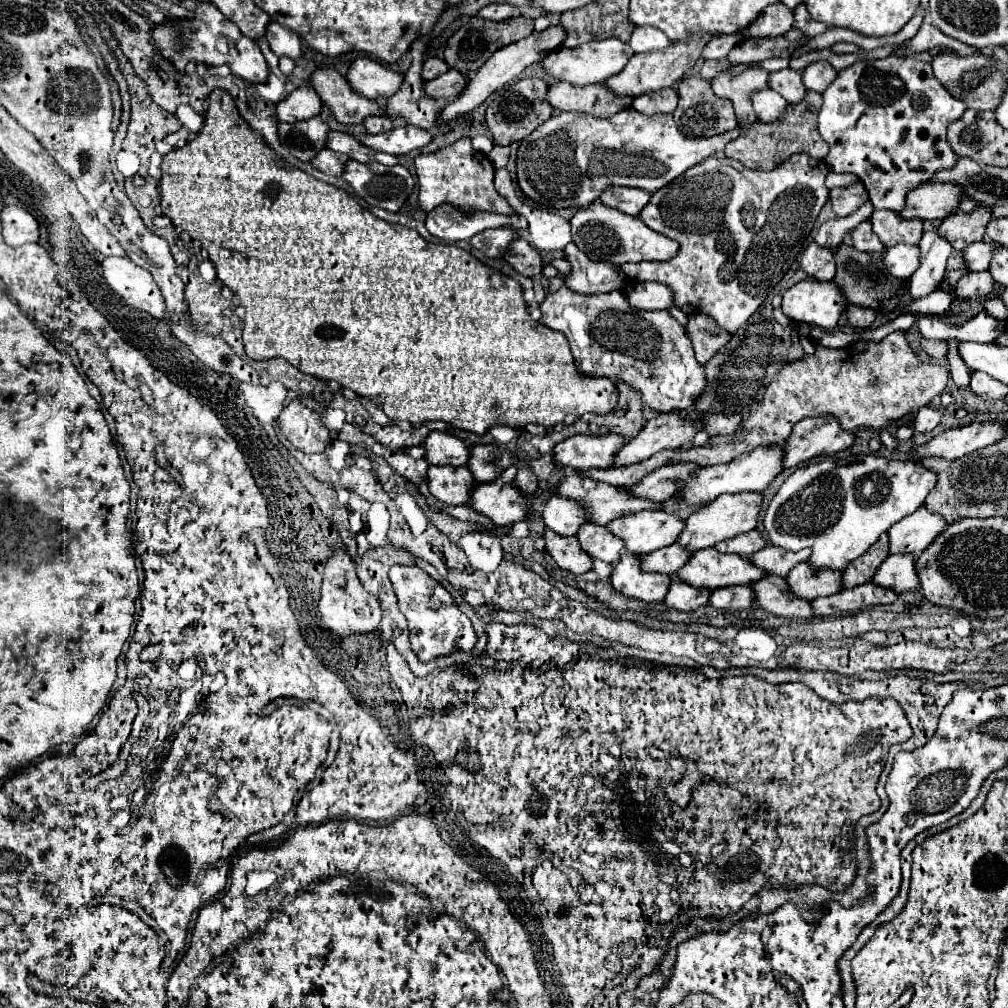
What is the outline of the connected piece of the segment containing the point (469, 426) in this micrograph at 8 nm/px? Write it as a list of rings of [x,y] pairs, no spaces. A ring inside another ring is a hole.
[[[215,89],[209,95],[209,109],[205,113],[205,125],[199,135],[189,141],[181,149],[173,149],[163,157],[161,171],[163,177],[159,181],[161,187],[161,209],[173,225],[185,229],[191,239],[201,241],[201,247],[209,251],[209,259],[215,263],[217,277],[223,285],[227,285],[241,301],[245,309],[243,317],[243,345],[249,359],[265,361],[271,357],[285,357],[293,367],[303,373],[315,375],[325,381],[339,381],[341,387],[353,389],[361,397],[369,397],[375,401],[391,421],[409,421],[409,423],[427,423],[427,421],[445,421],[457,429],[473,431],[477,435],[487,433],[491,425],[507,425],[513,429],[523,429],[525,425],[543,425],[555,427],[563,423],[565,415],[581,417],[585,413],[609,413],[617,405],[617,387],[615,381],[605,377],[585,377],[575,369],[575,361],[563,333],[557,333],[539,321],[533,321],[525,299],[523,287],[511,279],[503,277],[499,271],[483,265],[469,251],[455,247],[433,243],[429,245],[415,229],[387,223],[375,217],[369,209],[361,207],[349,193],[337,189],[329,183],[323,183],[301,169],[287,167],[289,163],[277,155],[257,133],[251,129],[247,121],[239,115],[235,101],[223,89]]]

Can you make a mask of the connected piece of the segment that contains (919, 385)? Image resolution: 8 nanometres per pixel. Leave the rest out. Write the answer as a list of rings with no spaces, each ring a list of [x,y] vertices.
[[[901,331],[889,333],[881,341],[863,341],[857,339],[845,349],[829,349],[815,343],[815,355],[803,355],[797,361],[791,361],[781,367],[777,377],[767,385],[763,399],[757,409],[749,413],[749,419],[741,421],[733,435],[715,435],[703,447],[691,449],[665,449],[663,453],[655,453],[647,461],[625,465],[625,467],[609,467],[609,469],[589,469],[581,471],[581,475],[591,477],[595,481],[607,481],[617,487],[637,485],[651,471],[667,465],[669,461],[691,461],[697,465],[717,465],[733,461],[735,457],[753,451],[759,445],[785,443],[793,425],[805,417],[817,417],[823,413],[833,415],[843,429],[857,427],[873,427],[883,429],[895,423],[909,423],[915,419],[917,411],[935,395],[941,395],[947,385],[949,373],[943,365],[923,363],[907,345]]]

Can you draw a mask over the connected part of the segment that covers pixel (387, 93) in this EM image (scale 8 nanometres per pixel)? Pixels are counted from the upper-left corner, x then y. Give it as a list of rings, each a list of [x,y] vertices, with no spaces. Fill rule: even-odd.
[[[361,57],[357,61],[353,61],[349,73],[347,73],[347,81],[351,83],[351,87],[373,99],[379,101],[383,97],[391,97],[393,93],[397,93],[397,89],[403,83],[403,75],[381,65],[375,59],[369,57]]]

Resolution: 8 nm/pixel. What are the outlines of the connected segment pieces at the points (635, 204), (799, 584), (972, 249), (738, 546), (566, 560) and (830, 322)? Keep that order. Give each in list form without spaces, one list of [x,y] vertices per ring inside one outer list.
[[[609,187],[605,189],[605,193],[601,193],[599,203],[619,209],[627,215],[639,215],[641,209],[647,205],[649,201],[649,193],[645,193],[643,189],[631,189],[631,187]]]
[[[799,563],[791,569],[787,575],[789,587],[797,597],[813,601],[817,597],[833,595],[843,589],[843,571],[831,571],[831,569],[813,569],[809,563]]]
[[[977,241],[965,249],[965,265],[969,271],[985,271],[989,269],[991,257],[995,253],[995,243]]]
[[[759,531],[741,533],[733,539],[727,539],[727,541],[721,541],[715,545],[715,549],[721,553],[741,553],[745,557],[751,557],[753,553],[757,553],[763,547],[765,547],[765,539],[761,537]]]
[[[545,529],[545,551],[555,559],[555,563],[561,569],[567,569],[575,575],[587,573],[593,565],[593,559],[581,549],[577,537],[563,537],[559,533],[553,533],[551,529]]]
[[[805,279],[783,295],[783,311],[797,323],[833,329],[847,309],[847,299],[833,281]]]

